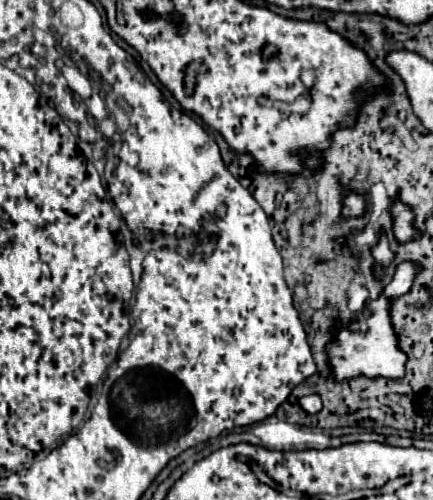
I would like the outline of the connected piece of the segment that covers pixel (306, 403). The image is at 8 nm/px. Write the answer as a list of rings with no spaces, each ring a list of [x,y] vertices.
[[[312,393],[312,395],[306,395],[299,400],[299,404],[304,411],[308,413],[318,413],[322,409],[322,399],[318,393]]]

